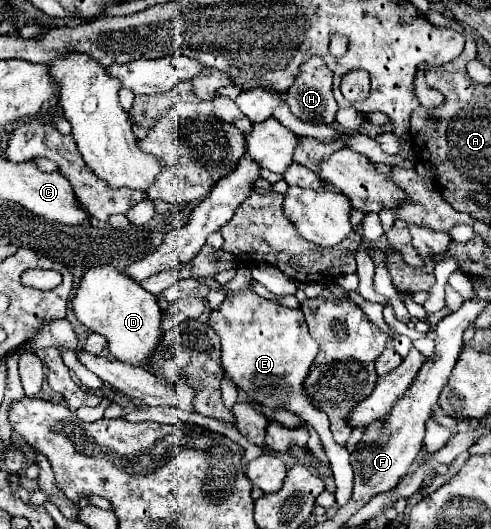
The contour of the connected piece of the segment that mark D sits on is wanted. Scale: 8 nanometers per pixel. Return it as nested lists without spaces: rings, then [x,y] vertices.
[[[92,266],[84,272],[76,296],[72,300],[74,316],[92,332],[102,334],[108,340],[108,348],[114,358],[124,364],[144,366],[146,358],[154,352],[160,332],[160,308],[156,296],[146,292],[136,280],[112,266]]]

